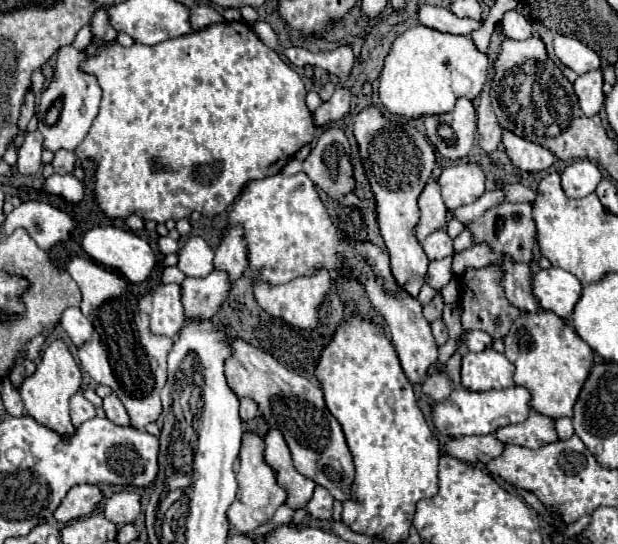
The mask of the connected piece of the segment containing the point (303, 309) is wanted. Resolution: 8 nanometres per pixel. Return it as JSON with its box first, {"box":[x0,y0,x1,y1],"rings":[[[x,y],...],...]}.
{"box":[253,271,331,329],"rings":[[[317,271],[311,277],[297,277],[285,285],[277,285],[277,287],[265,287],[265,283],[255,283],[253,291],[255,291],[255,299],[259,303],[259,307],[269,313],[271,317],[283,319],[285,323],[293,325],[293,327],[301,327],[301,329],[315,329],[319,323],[319,309],[327,297],[331,289],[331,277],[327,271]]]}

